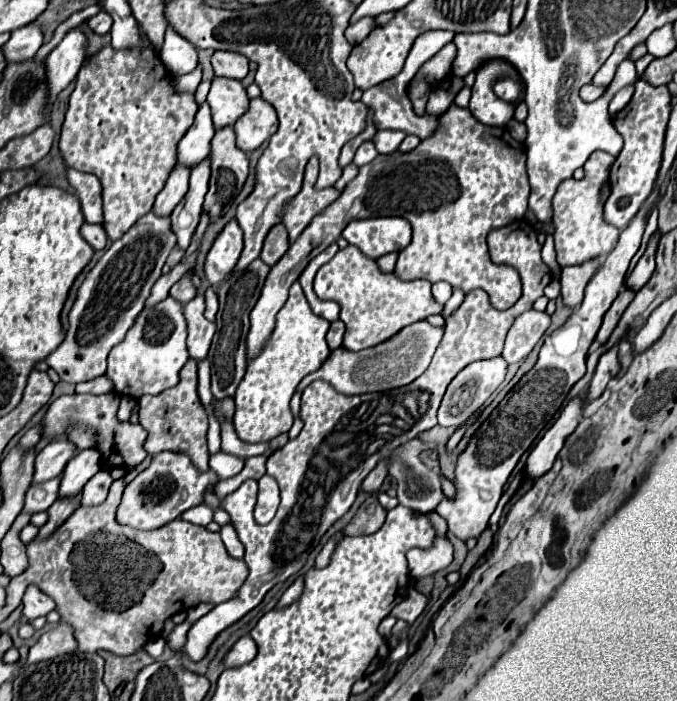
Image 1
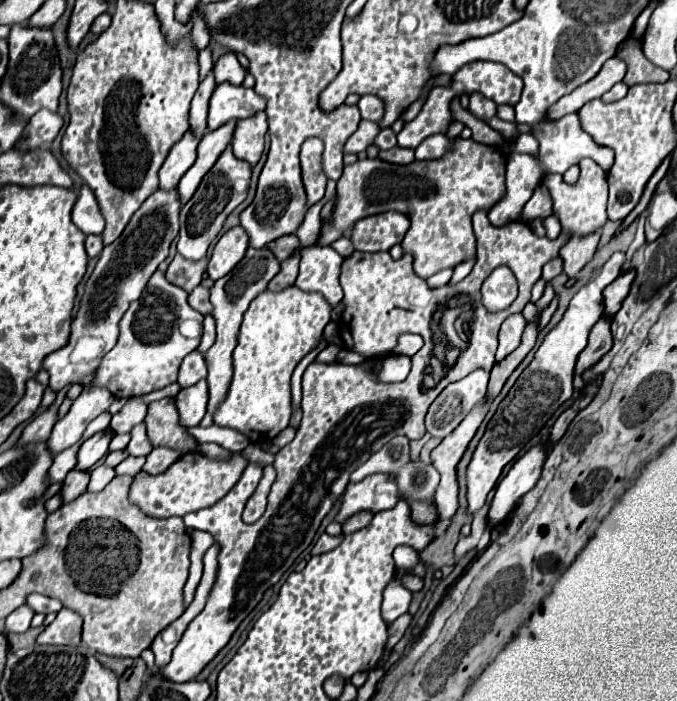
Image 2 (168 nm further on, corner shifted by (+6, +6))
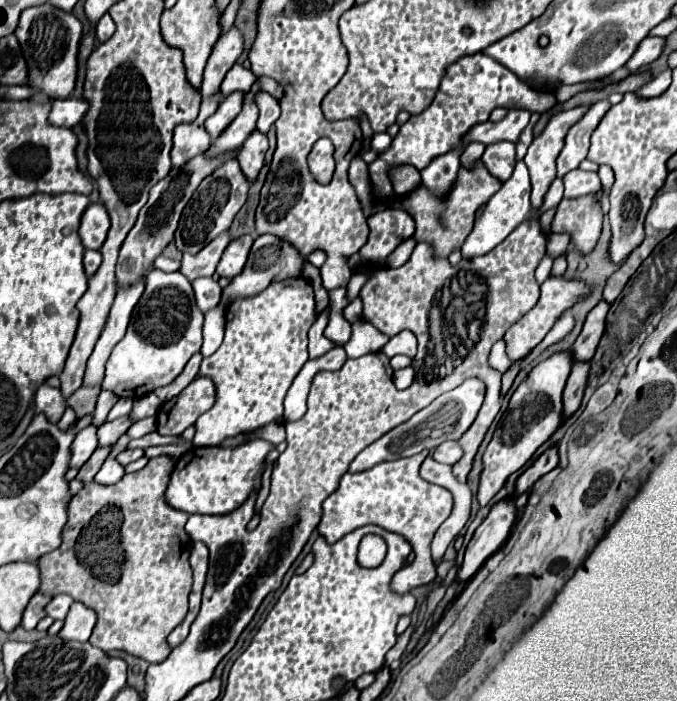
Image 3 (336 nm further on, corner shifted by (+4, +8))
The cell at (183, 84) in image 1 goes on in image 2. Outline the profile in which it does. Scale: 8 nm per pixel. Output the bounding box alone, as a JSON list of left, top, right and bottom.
[191,16,211,50]

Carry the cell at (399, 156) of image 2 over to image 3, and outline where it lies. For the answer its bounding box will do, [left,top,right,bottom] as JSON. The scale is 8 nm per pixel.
[389,164,421,198]

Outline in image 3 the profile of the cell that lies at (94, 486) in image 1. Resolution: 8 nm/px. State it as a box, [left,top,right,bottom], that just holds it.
[95,458,125,484]

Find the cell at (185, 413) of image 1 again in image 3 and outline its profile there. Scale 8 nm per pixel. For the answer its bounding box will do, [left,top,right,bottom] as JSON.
[37,456,193,662]

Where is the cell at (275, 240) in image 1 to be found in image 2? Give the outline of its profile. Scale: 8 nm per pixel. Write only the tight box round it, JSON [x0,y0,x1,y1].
[269,234,301,262]

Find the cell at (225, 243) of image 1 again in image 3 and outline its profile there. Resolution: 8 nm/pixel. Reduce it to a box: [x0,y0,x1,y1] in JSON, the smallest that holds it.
[217,234,253,278]

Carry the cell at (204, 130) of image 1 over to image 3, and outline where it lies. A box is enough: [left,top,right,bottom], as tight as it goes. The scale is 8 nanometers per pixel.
[201,28,243,96]

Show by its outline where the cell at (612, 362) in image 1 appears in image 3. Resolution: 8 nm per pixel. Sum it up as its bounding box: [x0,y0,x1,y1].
[515,444,559,494]

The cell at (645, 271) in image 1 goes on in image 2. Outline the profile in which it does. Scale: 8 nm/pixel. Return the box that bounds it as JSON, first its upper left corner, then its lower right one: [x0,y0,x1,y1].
[603,270,635,318]

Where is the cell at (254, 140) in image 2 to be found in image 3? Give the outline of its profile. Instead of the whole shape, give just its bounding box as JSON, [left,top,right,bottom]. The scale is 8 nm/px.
[237,130,269,180]

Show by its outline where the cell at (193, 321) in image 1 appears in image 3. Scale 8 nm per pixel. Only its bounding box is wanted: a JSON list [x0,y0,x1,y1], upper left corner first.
[193,278,221,312]

